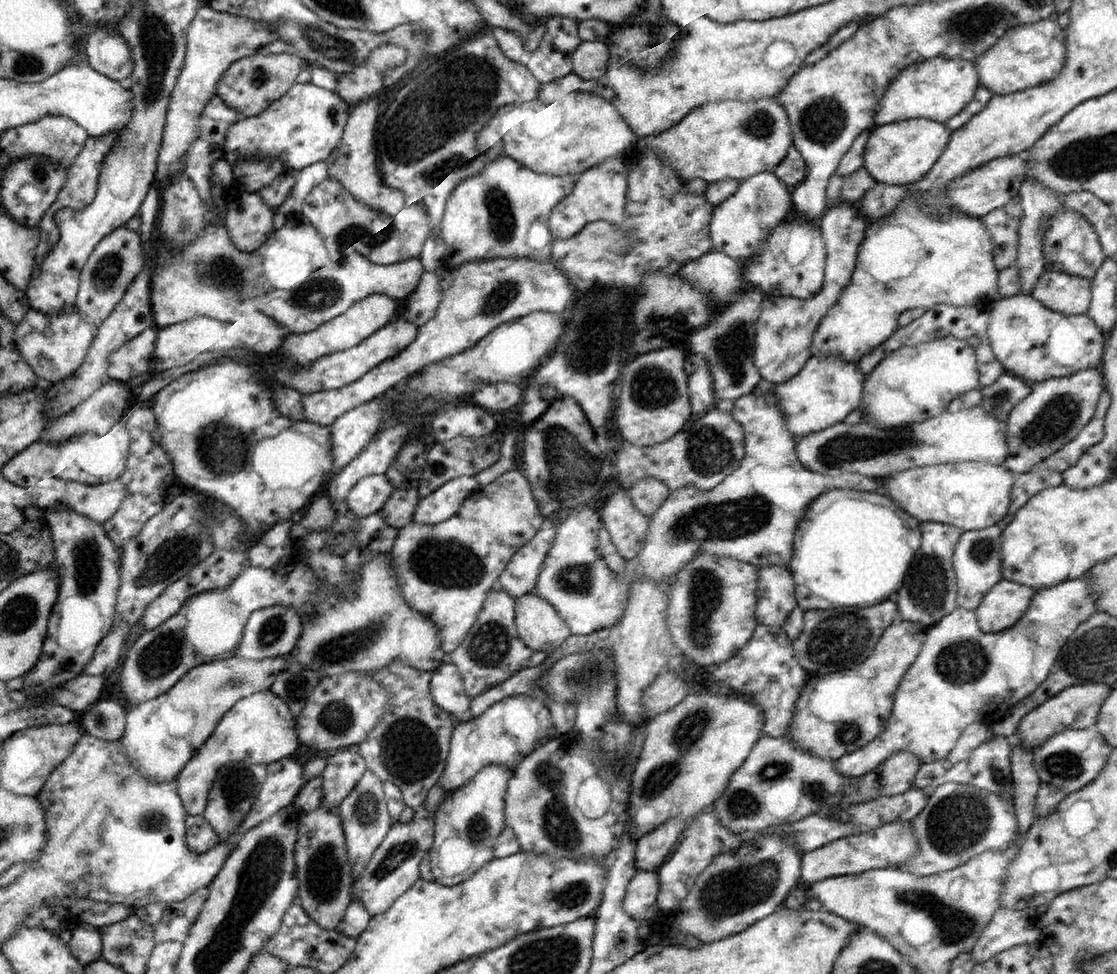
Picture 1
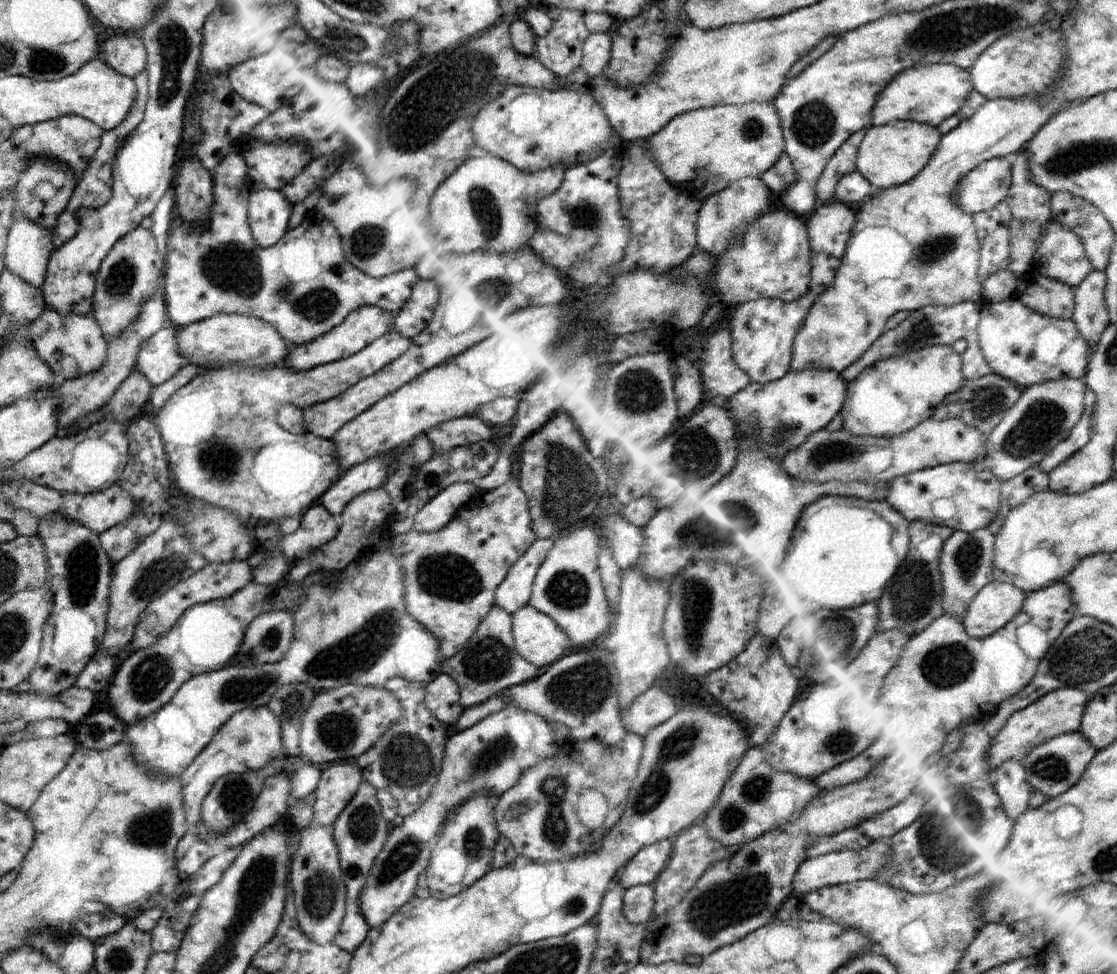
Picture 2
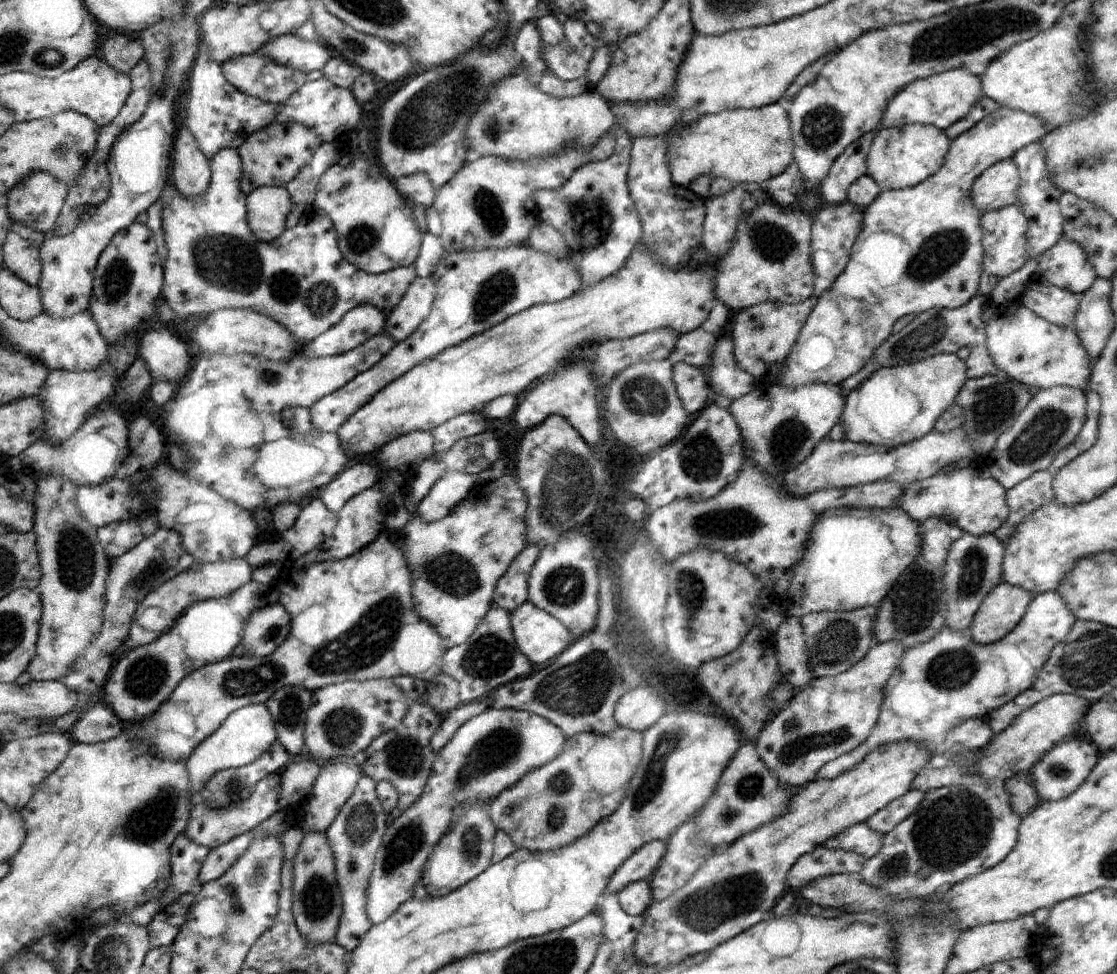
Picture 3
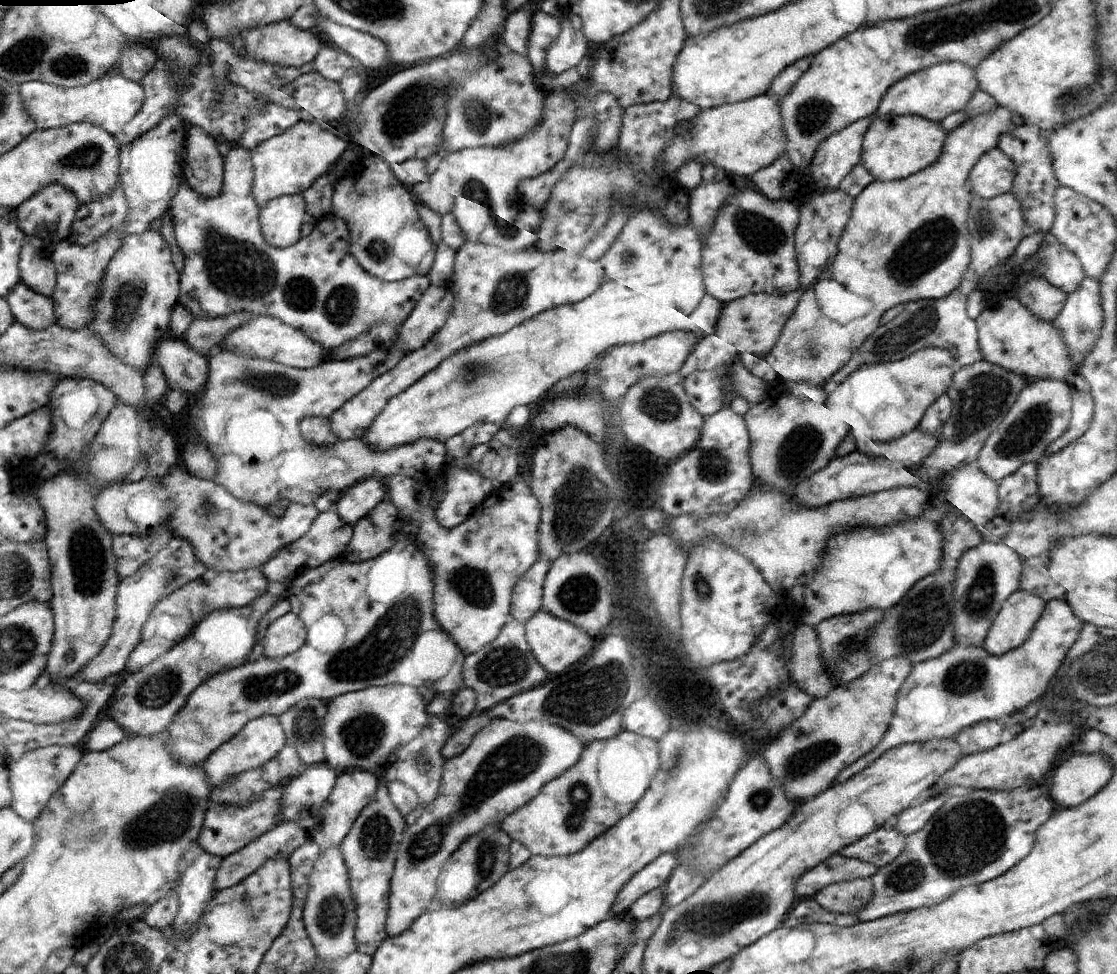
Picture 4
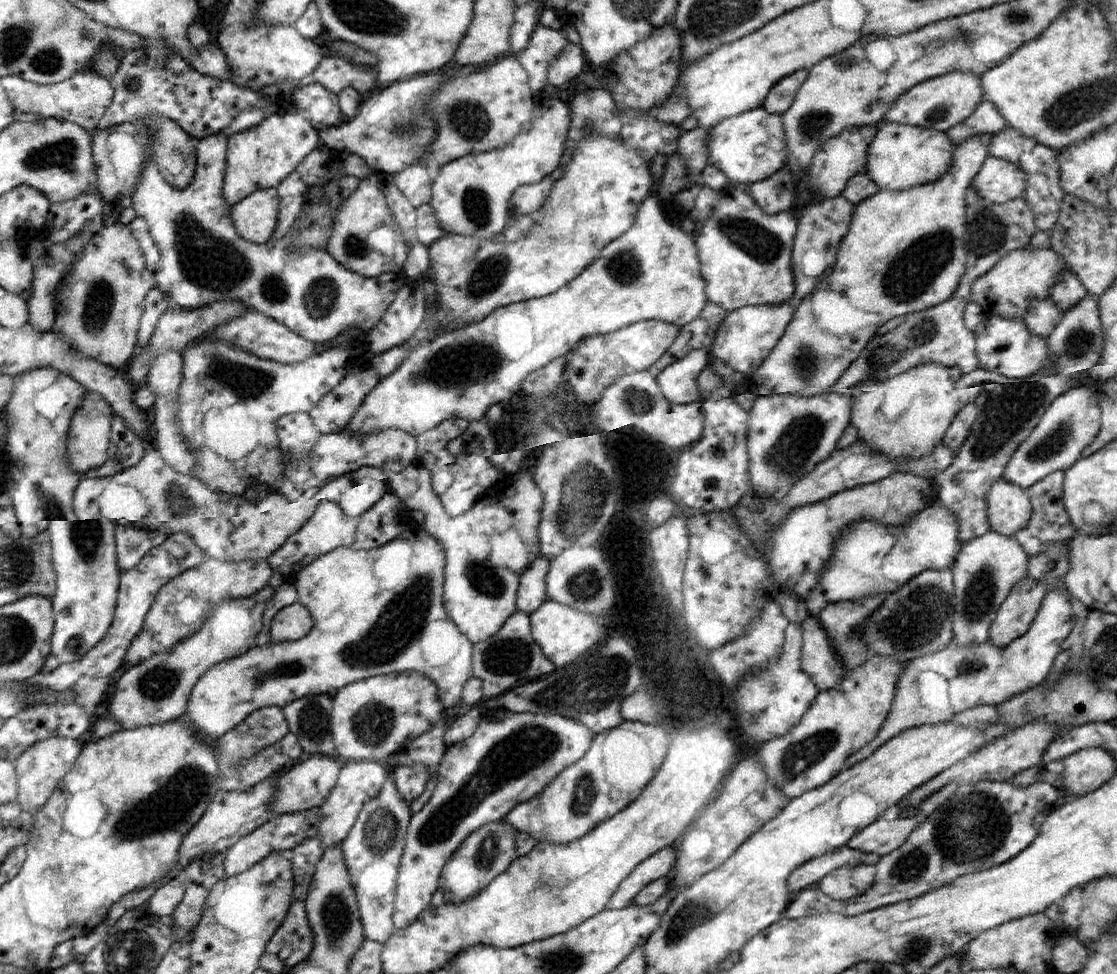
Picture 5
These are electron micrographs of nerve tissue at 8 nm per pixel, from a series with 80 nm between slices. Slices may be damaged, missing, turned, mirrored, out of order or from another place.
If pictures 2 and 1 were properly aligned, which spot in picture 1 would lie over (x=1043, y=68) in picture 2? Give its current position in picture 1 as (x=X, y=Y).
(x=1057, y=65)

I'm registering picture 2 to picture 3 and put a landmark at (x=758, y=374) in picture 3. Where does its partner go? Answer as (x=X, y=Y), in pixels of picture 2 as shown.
(x=754, y=370)

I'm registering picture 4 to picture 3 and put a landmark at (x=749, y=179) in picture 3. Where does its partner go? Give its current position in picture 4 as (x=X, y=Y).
(x=736, y=171)

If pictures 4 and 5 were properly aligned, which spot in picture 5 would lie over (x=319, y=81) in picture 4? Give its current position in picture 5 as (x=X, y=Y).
(x=317, y=91)

